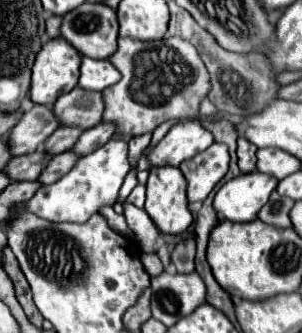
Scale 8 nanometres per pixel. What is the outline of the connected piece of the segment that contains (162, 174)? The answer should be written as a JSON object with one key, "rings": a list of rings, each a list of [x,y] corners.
{"rings":[[[177,167],[149,169],[145,211],[161,233],[179,235],[193,223],[185,197],[185,177]]]}

